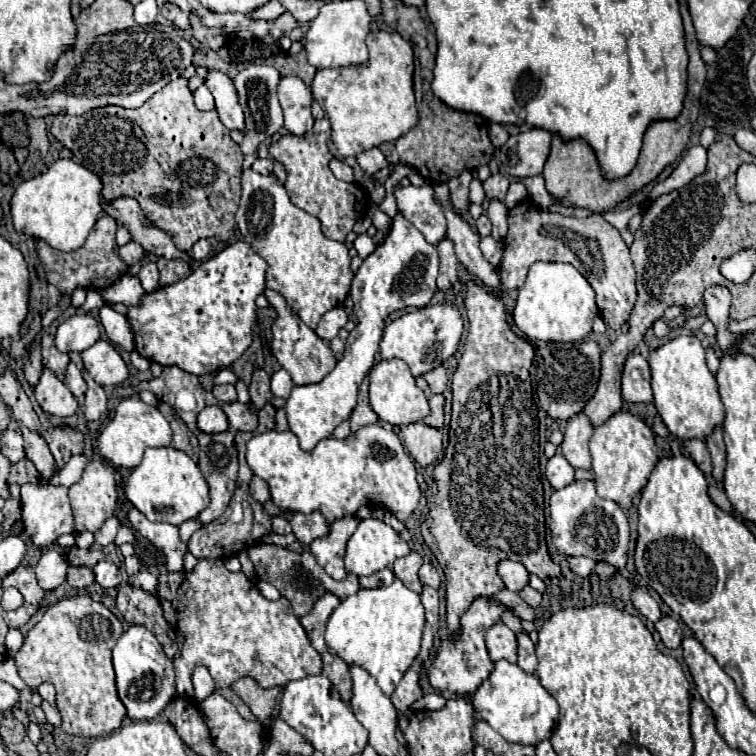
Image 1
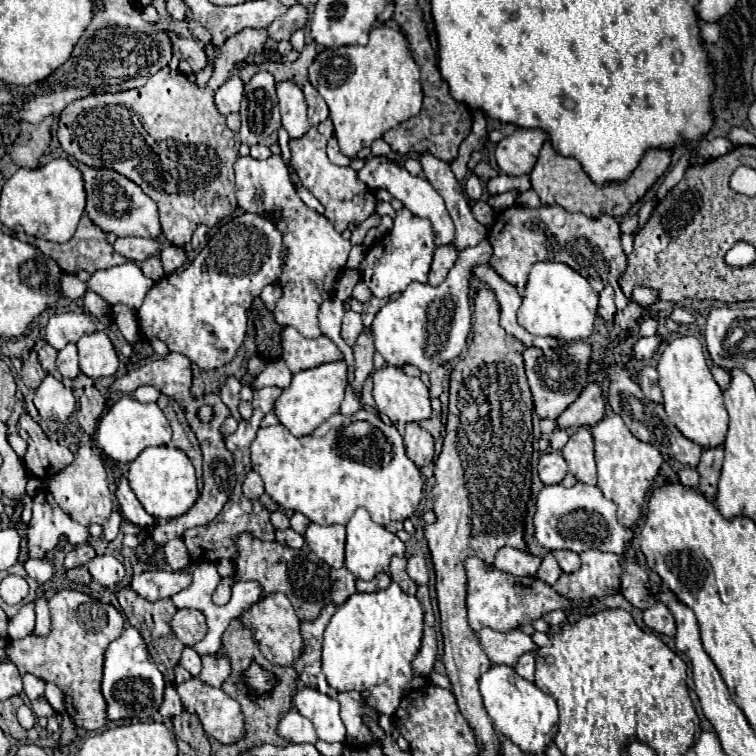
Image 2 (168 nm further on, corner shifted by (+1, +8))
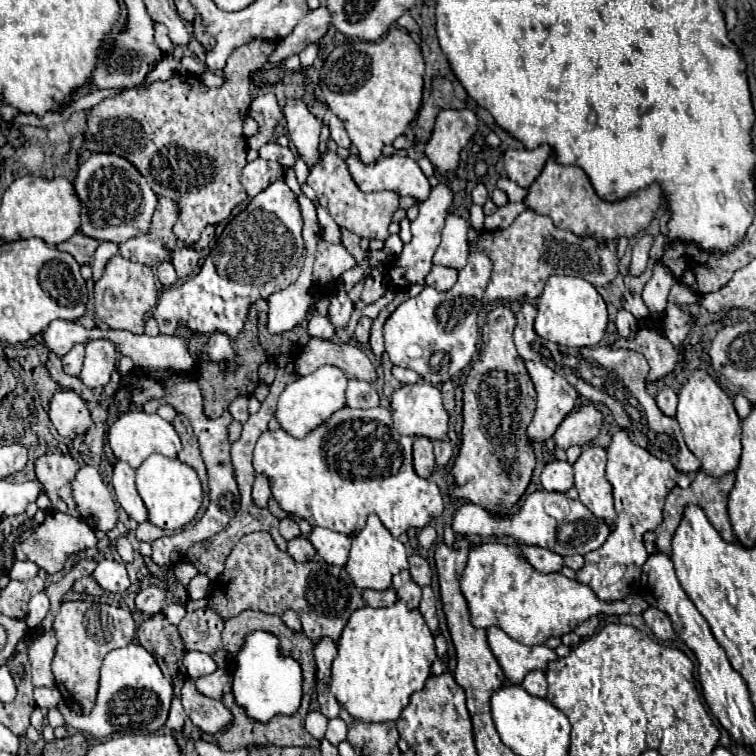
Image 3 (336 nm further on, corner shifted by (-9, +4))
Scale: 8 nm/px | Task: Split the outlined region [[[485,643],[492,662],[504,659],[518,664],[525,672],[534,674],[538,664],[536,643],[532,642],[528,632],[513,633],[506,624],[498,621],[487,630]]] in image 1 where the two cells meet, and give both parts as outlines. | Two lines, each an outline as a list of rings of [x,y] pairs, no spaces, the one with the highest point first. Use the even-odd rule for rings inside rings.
[[[498,621],[489,627],[485,634],[485,643],[492,662],[495,663],[504,659],[517,663],[518,642],[516,633],[513,633],[502,621]]]
[[[516,632],[516,638],[518,642],[517,647],[517,663],[518,666],[525,672],[530,672],[534,674],[537,668],[537,658],[536,658],[536,643],[533,643],[528,632]]]

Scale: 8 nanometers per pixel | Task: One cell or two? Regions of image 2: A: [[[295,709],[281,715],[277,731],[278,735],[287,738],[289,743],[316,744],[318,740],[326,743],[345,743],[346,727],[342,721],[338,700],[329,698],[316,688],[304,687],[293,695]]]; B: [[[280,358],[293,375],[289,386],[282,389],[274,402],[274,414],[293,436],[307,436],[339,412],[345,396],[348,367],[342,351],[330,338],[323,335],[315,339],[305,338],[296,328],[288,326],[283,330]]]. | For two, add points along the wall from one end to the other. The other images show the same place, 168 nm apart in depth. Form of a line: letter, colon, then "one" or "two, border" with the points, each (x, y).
A: two, border (295, 708), (312, 724), (318, 739)
B: two, border (342, 359), (320, 363), (293, 374)

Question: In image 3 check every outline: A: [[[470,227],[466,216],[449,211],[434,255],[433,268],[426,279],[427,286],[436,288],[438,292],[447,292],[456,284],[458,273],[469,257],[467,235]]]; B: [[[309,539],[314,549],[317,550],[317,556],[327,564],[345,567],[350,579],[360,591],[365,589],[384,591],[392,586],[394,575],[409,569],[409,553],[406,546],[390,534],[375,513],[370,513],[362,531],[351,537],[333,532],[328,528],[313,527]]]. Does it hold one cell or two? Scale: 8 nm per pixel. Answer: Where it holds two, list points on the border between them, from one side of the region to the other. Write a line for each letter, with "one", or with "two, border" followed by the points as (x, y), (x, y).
A: two, border (433, 265), (449, 265), (459, 270)
B: two, border (351, 537), (349, 552), (345, 567)

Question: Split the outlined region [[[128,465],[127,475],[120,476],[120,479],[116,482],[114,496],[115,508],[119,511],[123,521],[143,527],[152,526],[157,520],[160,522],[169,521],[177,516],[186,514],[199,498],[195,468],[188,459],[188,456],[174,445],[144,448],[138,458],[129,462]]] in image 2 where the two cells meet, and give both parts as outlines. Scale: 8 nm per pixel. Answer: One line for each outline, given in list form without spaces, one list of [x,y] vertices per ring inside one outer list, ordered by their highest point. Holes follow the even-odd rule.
[[[174,445],[144,448],[138,458],[128,465],[127,479],[130,488],[144,510],[160,522],[183,516],[199,498],[195,468],[188,456]]]
[[[127,475],[120,476],[116,483],[114,504],[123,521],[143,527],[154,525],[157,519],[154,519],[154,516],[150,516],[144,510],[144,507],[140,504],[132,488],[129,486]]]

